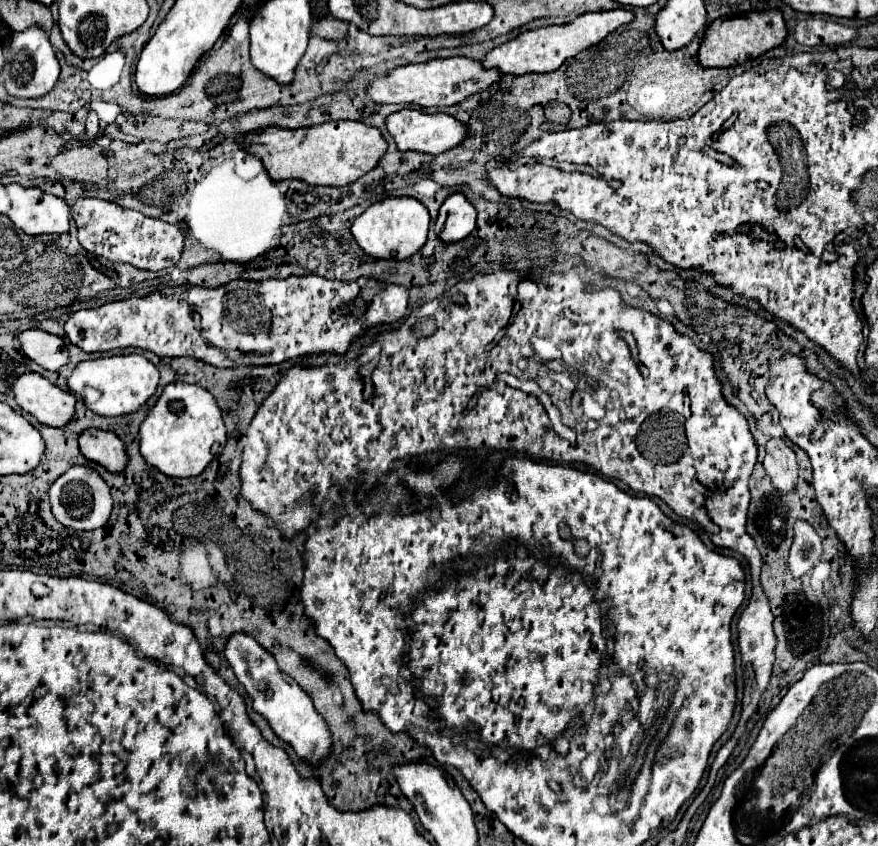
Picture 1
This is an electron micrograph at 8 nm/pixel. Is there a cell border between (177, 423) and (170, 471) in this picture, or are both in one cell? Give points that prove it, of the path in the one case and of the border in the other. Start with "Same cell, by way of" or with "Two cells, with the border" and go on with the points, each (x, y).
Same cell, by way of (177, 448)

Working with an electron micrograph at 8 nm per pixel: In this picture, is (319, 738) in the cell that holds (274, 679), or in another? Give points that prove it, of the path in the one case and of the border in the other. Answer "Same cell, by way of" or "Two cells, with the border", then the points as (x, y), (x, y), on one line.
Same cell, by way of (288, 714)

